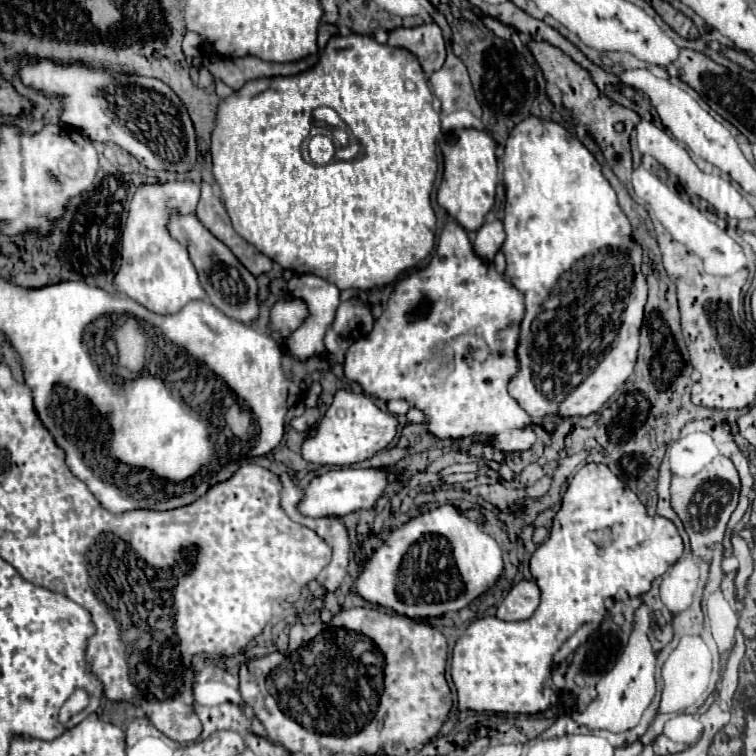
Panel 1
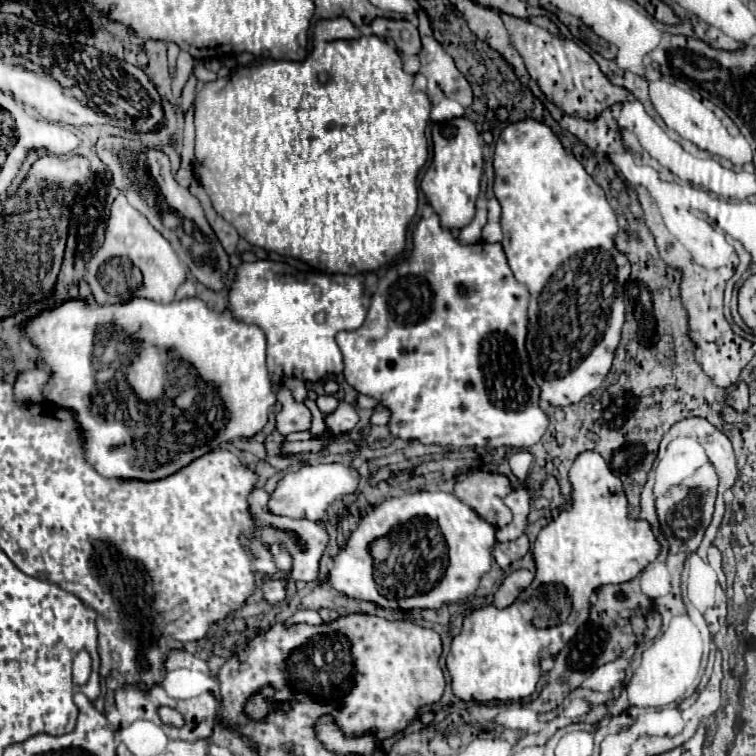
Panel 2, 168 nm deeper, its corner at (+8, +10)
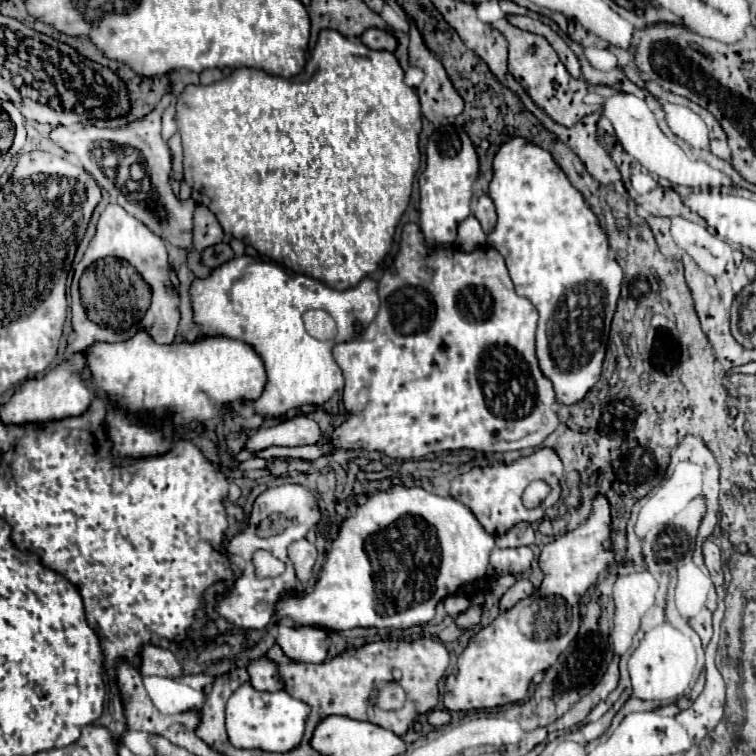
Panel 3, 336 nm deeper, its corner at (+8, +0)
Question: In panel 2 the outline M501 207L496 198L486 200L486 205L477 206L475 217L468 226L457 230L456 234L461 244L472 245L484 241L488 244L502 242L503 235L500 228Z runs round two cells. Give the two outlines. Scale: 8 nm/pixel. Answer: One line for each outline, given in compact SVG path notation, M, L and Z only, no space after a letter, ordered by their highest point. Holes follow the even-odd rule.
M492 197L486 200L486 205L488 207L488 221L482 231L482 241L488 242L488 244L500 243L503 239L499 222L500 204L496 198Z
M487 205L477 206L475 217L468 226L457 230L456 234L461 244L472 245L482 241L482 231L486 227L488 221L488 207Z

